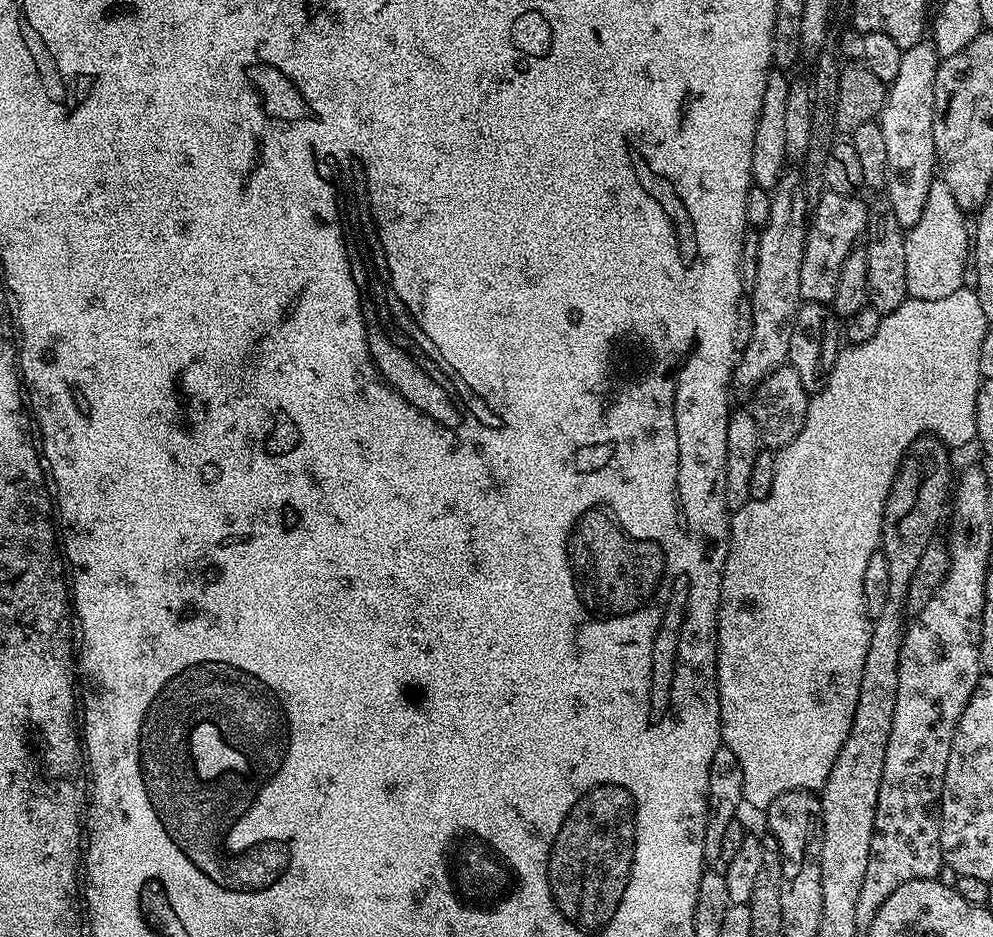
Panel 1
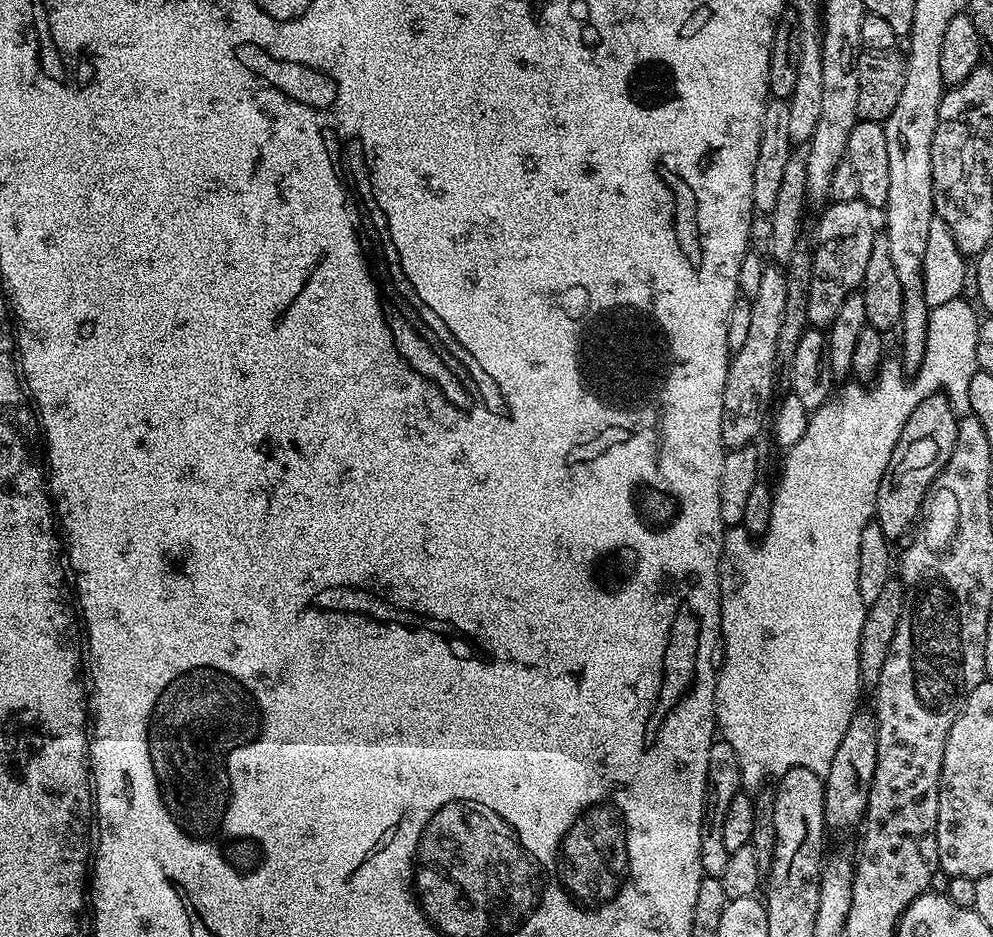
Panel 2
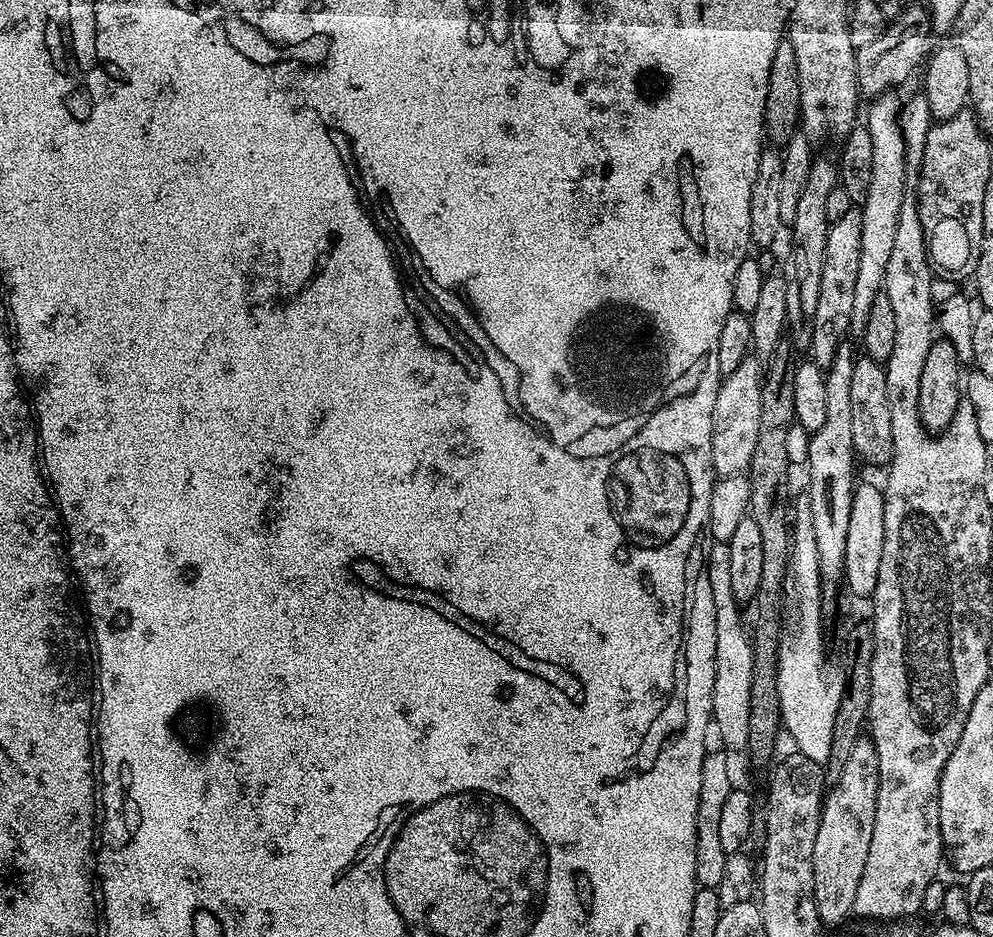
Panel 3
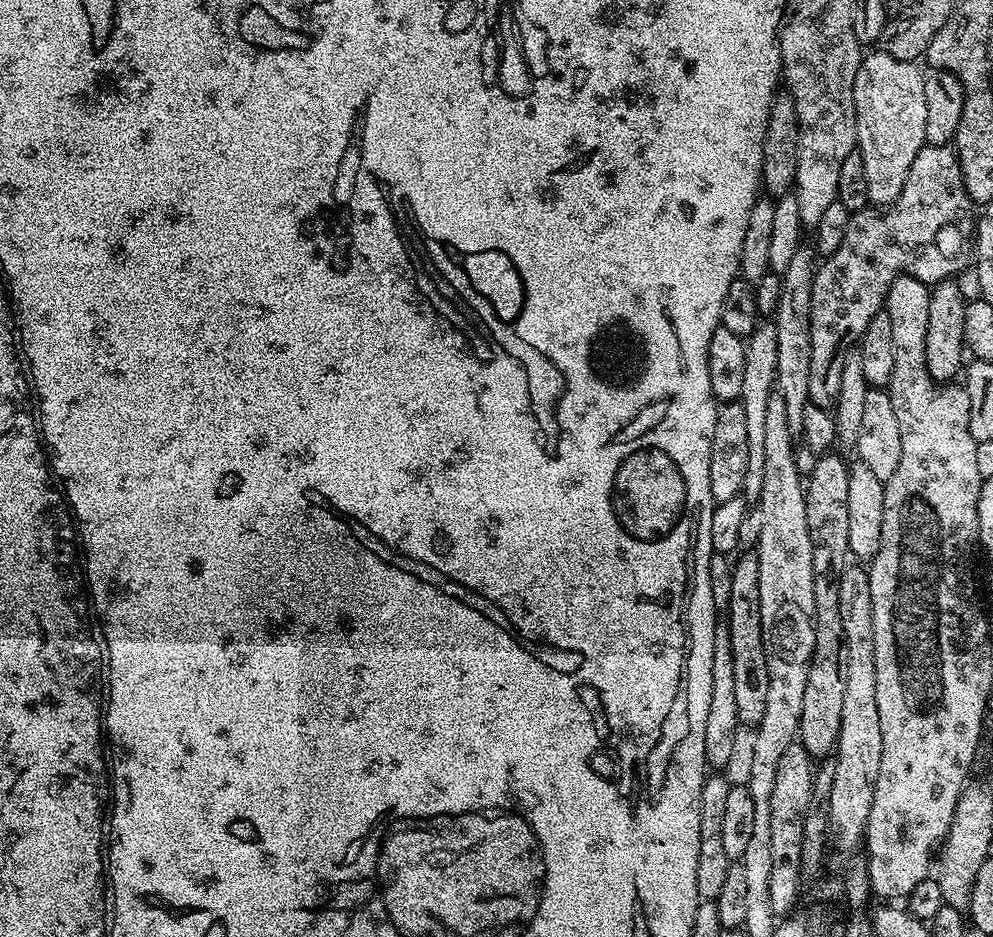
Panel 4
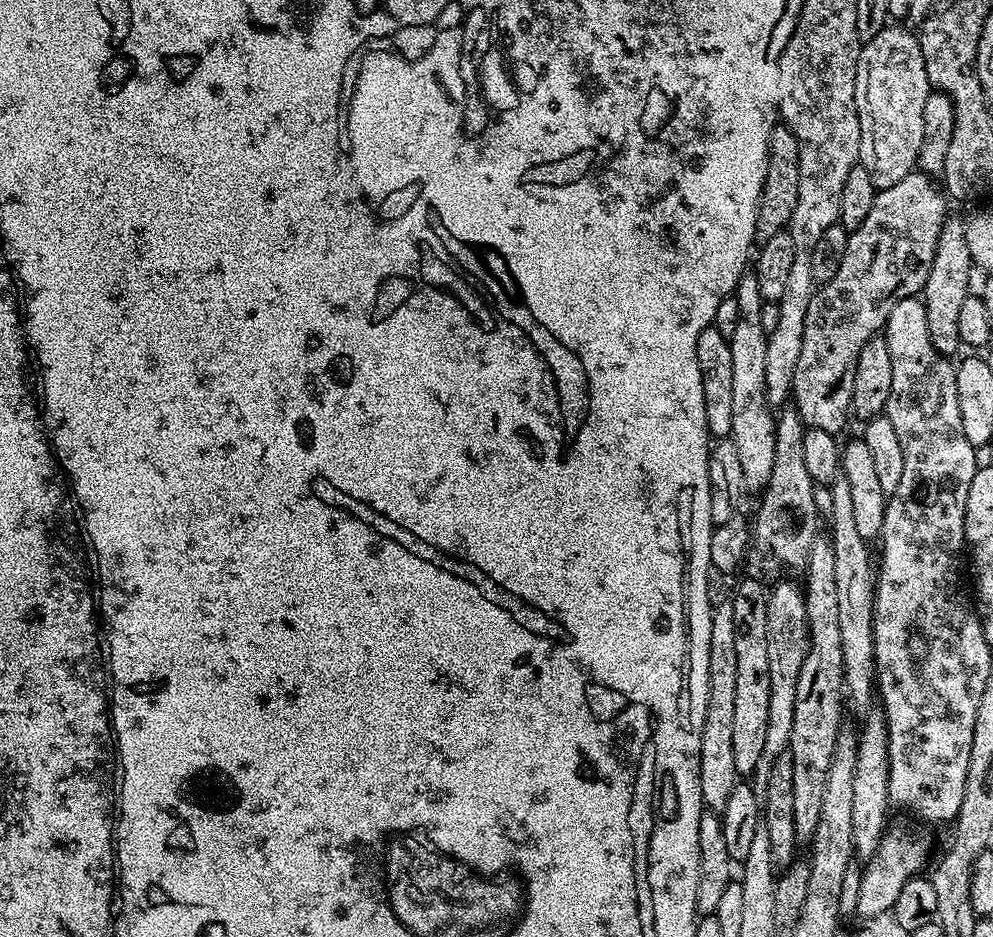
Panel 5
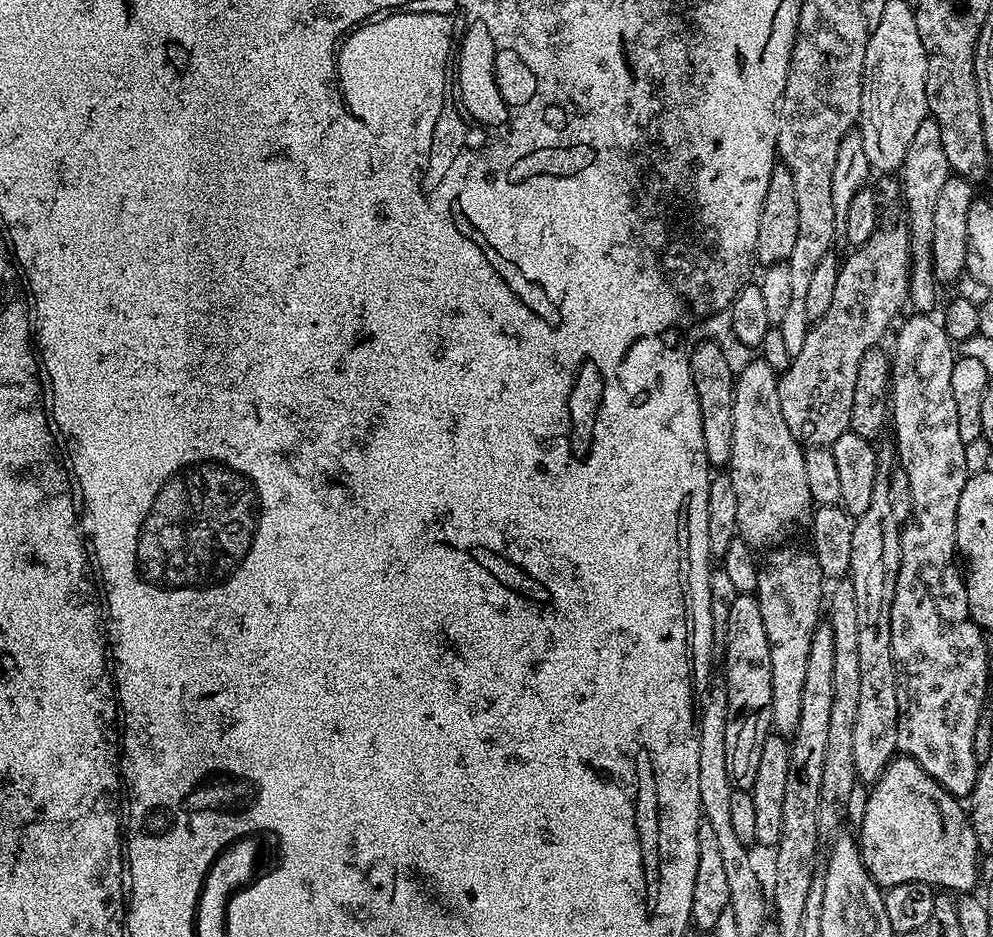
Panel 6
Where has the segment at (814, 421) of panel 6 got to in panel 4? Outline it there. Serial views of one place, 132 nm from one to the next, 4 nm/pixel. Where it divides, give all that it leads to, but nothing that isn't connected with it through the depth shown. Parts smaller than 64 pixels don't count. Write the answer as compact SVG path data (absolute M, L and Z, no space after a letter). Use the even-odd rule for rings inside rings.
M925 144L922 150L918 150L918 158L914 158L914 163L910 166L910 174L906 174L906 186L902 186L902 194L898 194L898 198L892 204L887 205L883 210L876 206L869 206L860 212L849 215L846 234L842 234L842 246L838 246L838 250L834 250L834 254L823 257L822 263L816 269L816 275L812 277L812 293L810 294L810 394L808 395L811 403L817 404L820 408L835 409L838 389L842 383L842 368L846 366L848 353L859 345L860 335L864 333L866 326L870 326L870 318L874 318L874 314L878 314L883 309L884 299L888 297L890 286L896 281L897 276L901 274L913 276L924 284L935 286L949 278L959 276L965 268L969 267L970 253L974 248L974 212L972 216L972 208L974 209L974 201L966 194L966 186L962 178L960 163L956 157L955 147L946 144Z

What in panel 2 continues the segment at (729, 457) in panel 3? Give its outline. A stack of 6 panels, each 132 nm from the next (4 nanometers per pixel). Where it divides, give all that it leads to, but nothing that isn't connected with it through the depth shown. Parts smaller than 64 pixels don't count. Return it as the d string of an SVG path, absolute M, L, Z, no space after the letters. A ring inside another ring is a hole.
M776 266L765 267L762 286L758 286L758 294L751 297L752 309L746 343L743 344L742 350L738 350L731 357L726 374L722 410L722 442L725 449L741 448L753 443L757 439L755 436L759 434L760 427L763 424L765 427L766 417L773 403L772 387L776 384L778 334L781 332L782 316L786 310L786 288L785 273Z

